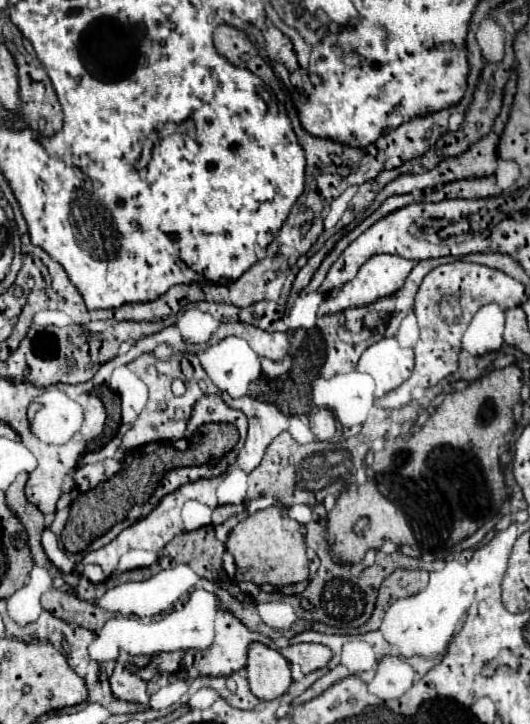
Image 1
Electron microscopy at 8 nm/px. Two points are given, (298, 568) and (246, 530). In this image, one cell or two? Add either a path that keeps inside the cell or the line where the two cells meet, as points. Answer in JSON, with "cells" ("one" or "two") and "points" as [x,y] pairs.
{"cells":"one","points":[[269,555]]}

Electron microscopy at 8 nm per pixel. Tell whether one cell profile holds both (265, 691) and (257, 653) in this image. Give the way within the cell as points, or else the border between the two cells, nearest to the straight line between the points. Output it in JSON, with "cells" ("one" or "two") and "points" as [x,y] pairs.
{"cells":"one","points":[[263,670]]}

